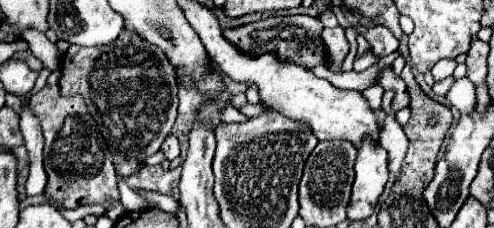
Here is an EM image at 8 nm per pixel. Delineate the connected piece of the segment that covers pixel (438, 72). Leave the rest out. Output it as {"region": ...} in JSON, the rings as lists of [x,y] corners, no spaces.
{"region":[[[441,59],[439,63],[435,63],[435,67],[431,69],[431,75],[433,75],[435,83],[437,81],[443,81],[445,77],[451,77],[453,71],[455,71],[455,67],[457,67],[455,59]]]}

